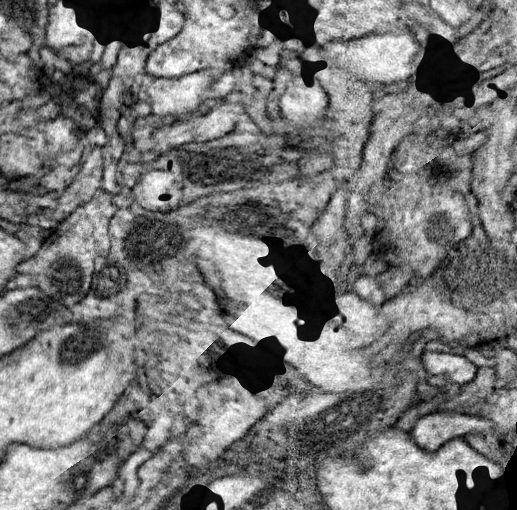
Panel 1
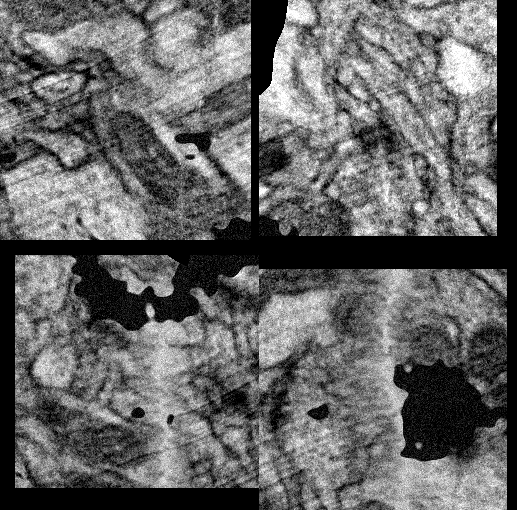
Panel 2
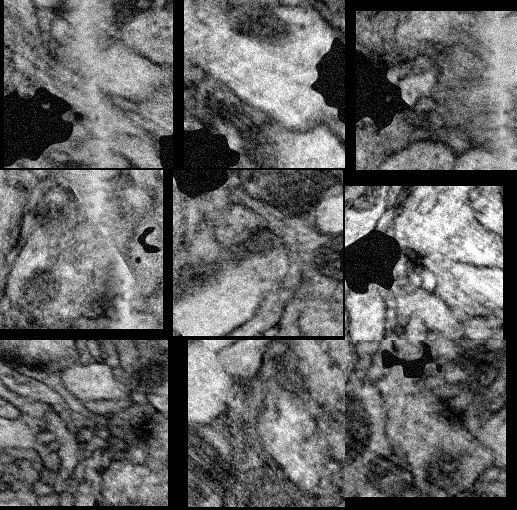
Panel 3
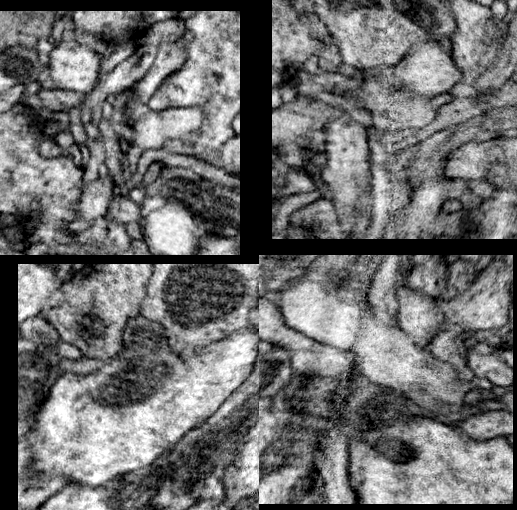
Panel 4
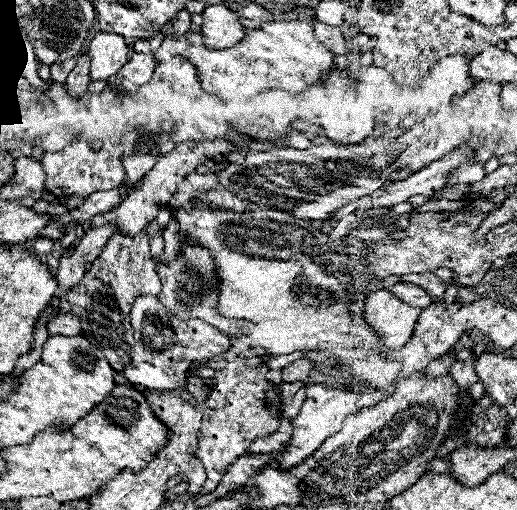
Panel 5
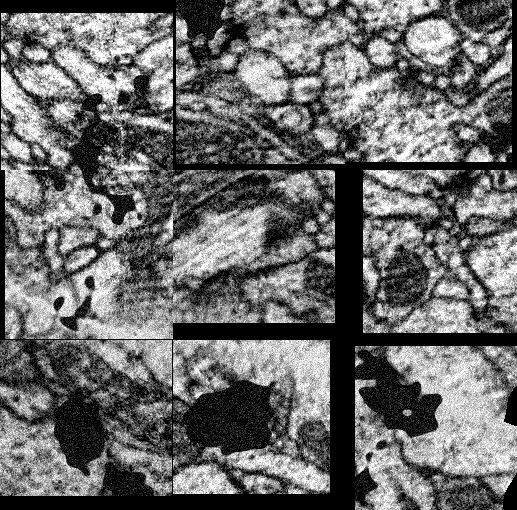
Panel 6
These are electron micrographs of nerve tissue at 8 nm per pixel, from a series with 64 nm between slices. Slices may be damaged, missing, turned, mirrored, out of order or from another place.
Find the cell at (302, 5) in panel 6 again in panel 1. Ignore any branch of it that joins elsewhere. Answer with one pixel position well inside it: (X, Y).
(167, 22)

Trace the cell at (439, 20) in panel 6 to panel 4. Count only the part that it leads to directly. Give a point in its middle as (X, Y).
(74, 68)

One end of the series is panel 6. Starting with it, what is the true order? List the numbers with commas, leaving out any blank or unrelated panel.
6, 5, 2, 1, 3, 4

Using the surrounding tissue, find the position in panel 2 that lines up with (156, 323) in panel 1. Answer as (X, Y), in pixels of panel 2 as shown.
(357, 411)

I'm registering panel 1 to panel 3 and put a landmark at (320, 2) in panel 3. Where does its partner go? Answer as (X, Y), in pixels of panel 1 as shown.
(34, 321)

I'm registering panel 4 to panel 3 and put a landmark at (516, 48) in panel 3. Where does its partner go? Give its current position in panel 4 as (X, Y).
(385, 349)

